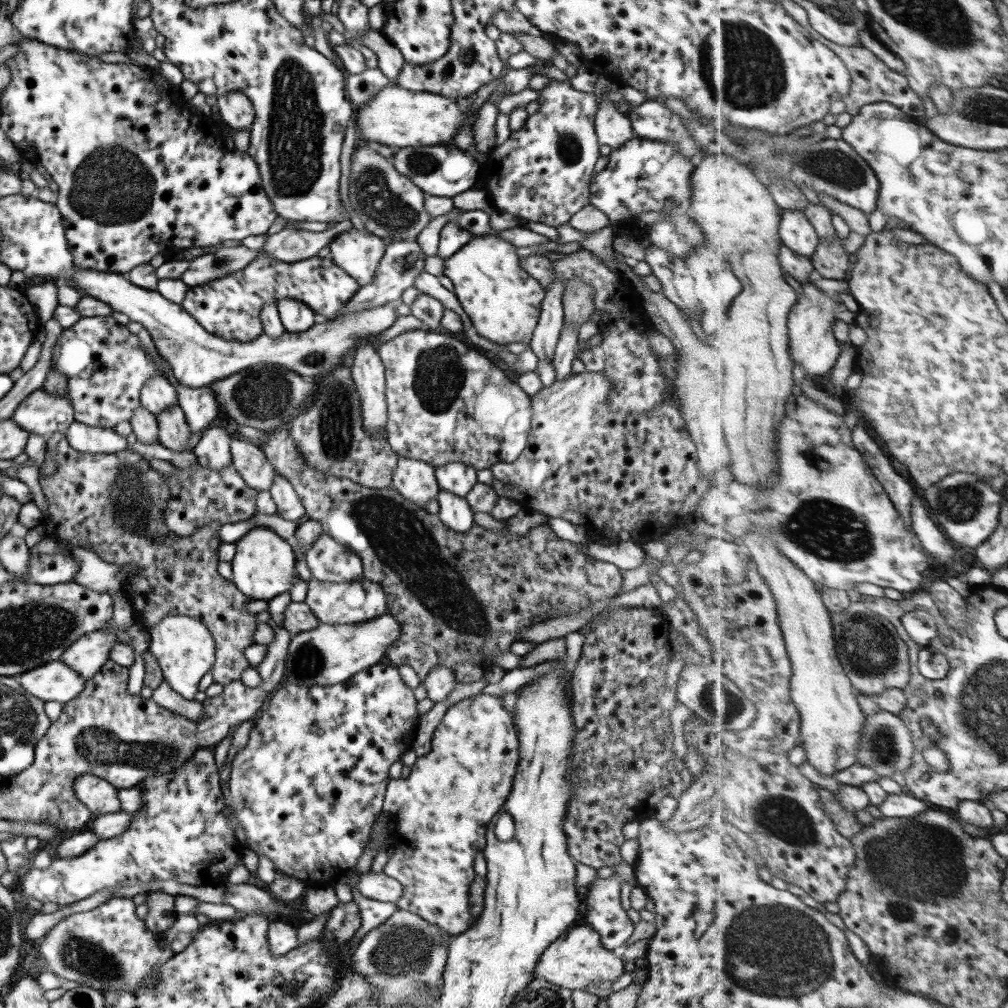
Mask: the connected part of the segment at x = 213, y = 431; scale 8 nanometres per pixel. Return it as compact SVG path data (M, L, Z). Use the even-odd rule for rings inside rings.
M210 424L192 451L202 466L222 470L232 462L230 443L230 435L223 427Z

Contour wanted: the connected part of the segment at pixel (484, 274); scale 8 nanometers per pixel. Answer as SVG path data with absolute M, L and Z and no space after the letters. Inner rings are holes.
M492 232L475 236L447 258L442 274L454 284L453 294L478 335L499 345L521 342L529 347L538 325L545 291L540 282L520 267L519 258L516 246Z

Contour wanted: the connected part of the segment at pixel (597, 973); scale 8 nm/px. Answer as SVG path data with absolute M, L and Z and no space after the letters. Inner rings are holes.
M573 924L564 931L544 952L536 963L535 978L542 978L552 984L561 985L568 990L593 990L598 982L605 986L612 984L624 970L623 959L616 957L614 951L601 945L600 934L589 925Z

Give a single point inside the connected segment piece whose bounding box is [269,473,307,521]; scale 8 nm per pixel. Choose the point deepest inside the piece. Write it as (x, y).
(289, 505)

